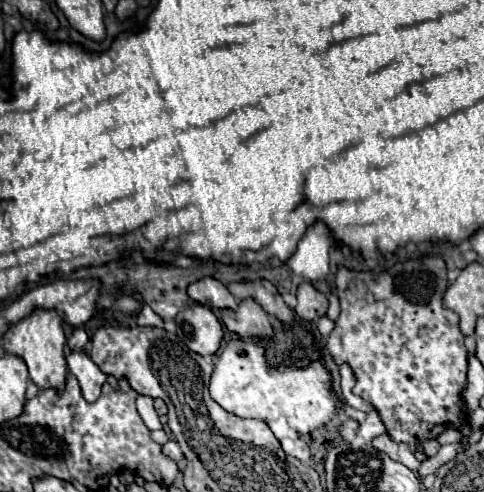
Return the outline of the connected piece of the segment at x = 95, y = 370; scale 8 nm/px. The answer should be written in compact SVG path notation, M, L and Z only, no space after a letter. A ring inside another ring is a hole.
M80 350L68 356L68 368L78 378L82 394L88 402L94 402L100 396L100 388L106 382L106 374L92 362L92 358Z

